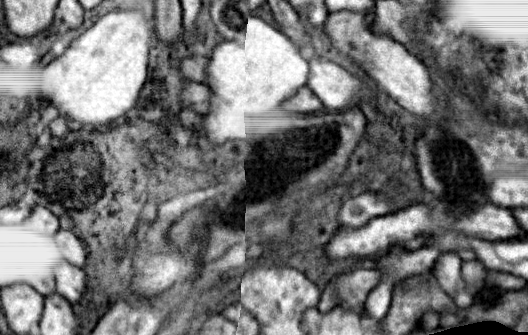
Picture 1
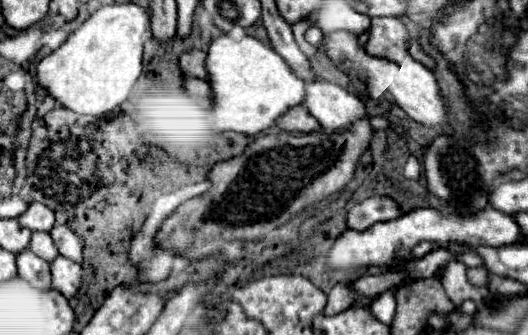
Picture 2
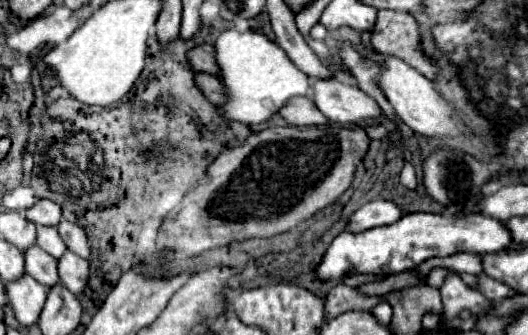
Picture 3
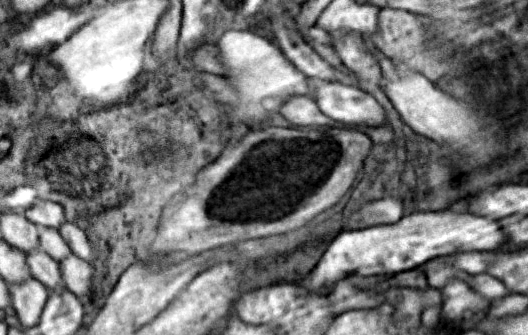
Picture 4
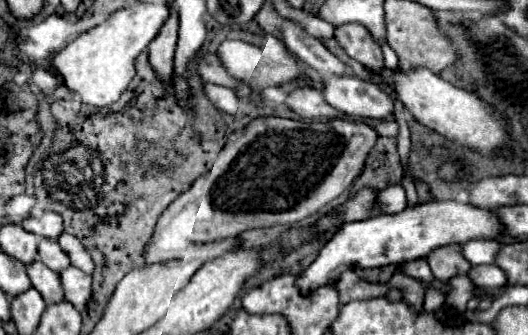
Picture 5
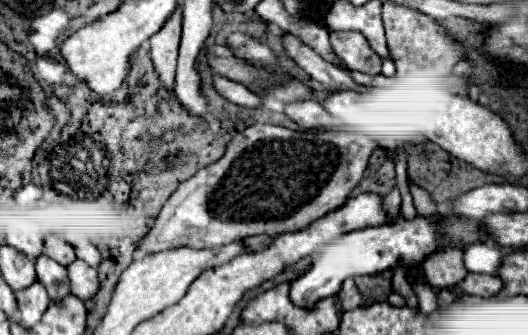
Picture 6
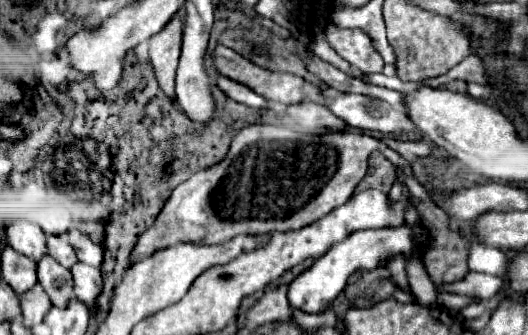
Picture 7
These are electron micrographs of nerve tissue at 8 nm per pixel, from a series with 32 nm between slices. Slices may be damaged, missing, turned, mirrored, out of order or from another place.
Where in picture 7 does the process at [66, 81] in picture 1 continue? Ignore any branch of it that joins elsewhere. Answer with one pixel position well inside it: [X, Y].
[99, 53]

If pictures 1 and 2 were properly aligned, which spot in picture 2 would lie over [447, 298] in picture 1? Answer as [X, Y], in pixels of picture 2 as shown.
[452, 304]

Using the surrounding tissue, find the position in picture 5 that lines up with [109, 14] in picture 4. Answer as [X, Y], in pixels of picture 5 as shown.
[106, 23]

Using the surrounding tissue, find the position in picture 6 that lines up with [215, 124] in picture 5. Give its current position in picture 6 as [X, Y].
[218, 115]

